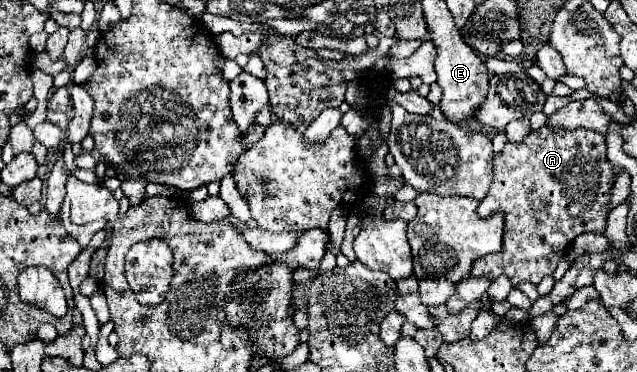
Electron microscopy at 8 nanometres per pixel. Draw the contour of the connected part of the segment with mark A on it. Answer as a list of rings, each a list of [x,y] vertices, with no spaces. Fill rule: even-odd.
[[[531,130],[521,142],[507,142],[503,150],[495,156],[495,178],[487,198],[481,200],[477,212],[479,216],[491,216],[493,212],[505,214],[505,236],[503,250],[499,254],[487,254],[479,258],[471,270],[471,276],[487,276],[489,280],[505,274],[515,286],[523,280],[539,284],[545,276],[553,276],[557,262],[567,254],[573,240],[583,232],[603,234],[607,226],[607,204],[611,198],[611,188],[615,182],[613,166],[605,156],[607,144],[601,134],[593,130]]]

